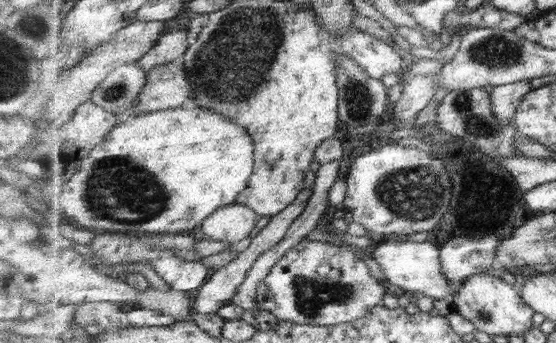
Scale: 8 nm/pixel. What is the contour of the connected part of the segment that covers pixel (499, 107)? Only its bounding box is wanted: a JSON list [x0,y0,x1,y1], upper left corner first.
[490,79,532,125]

